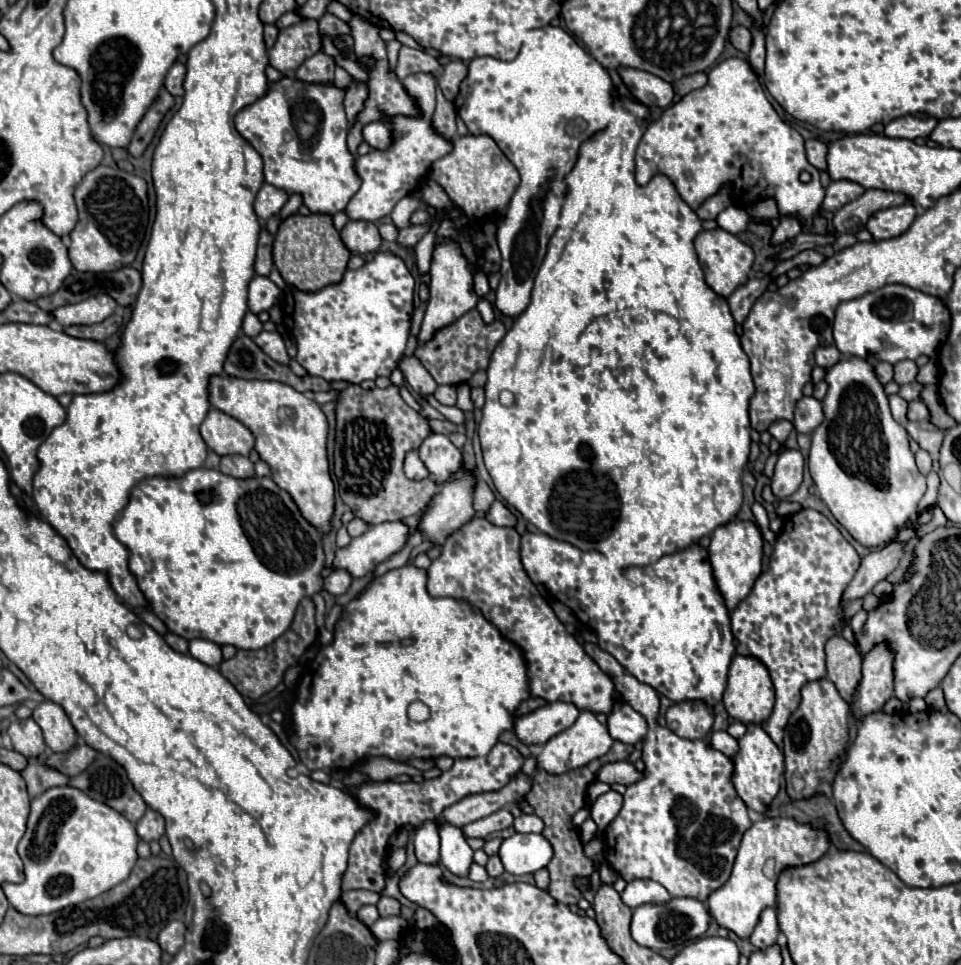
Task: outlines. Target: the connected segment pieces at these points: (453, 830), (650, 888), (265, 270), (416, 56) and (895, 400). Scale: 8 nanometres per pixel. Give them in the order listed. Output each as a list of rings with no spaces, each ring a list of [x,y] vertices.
[[[442,824],[440,826],[440,862],[452,874],[464,878],[470,872],[472,848],[468,846],[460,828]]]
[[[632,880],[622,892],[622,902],[630,908],[638,908],[642,904],[664,904],[670,900],[670,892],[652,880]]]
[[[262,228],[260,232],[260,240],[258,240],[258,252],[256,252],[256,274],[260,276],[268,276],[272,270],[272,236],[268,234],[266,228]]]
[[[402,46],[400,54],[398,54],[398,64],[396,64],[396,76],[400,80],[404,80],[410,74],[416,72],[428,72],[432,76],[438,76],[440,72],[440,64],[436,60],[436,56],[428,54],[426,50],[420,48],[410,48],[410,46]]]
[[[898,394],[888,396],[888,400],[894,420],[896,420],[898,424],[908,422],[908,420],[906,420],[906,408],[908,408],[908,402],[906,402],[906,400],[902,400]]]

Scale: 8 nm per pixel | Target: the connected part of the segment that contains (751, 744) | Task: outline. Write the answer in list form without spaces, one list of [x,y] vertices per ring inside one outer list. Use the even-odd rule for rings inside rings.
[[[746,730],[746,734],[740,738],[740,752],[732,760],[734,760],[732,782],[736,786],[738,796],[744,800],[748,808],[764,816],[772,800],[780,792],[780,780],[784,774],[784,756],[780,748],[772,742],[772,738],[768,738],[764,730]]]

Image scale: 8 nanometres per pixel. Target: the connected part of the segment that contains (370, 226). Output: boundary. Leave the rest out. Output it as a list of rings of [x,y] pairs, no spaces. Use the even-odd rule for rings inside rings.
[[[350,220],[342,232],[342,242],[346,244],[346,248],[350,252],[356,254],[370,254],[370,252],[378,252],[382,238],[378,234],[378,228],[374,222],[364,222],[364,220]]]

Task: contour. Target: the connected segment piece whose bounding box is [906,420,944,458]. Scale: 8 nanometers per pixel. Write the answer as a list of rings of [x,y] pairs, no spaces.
[[[924,420],[924,422],[908,422],[906,432],[920,444],[922,450],[926,450],[932,458],[938,458],[938,450],[944,438],[944,432],[940,428],[932,426],[930,420]]]

